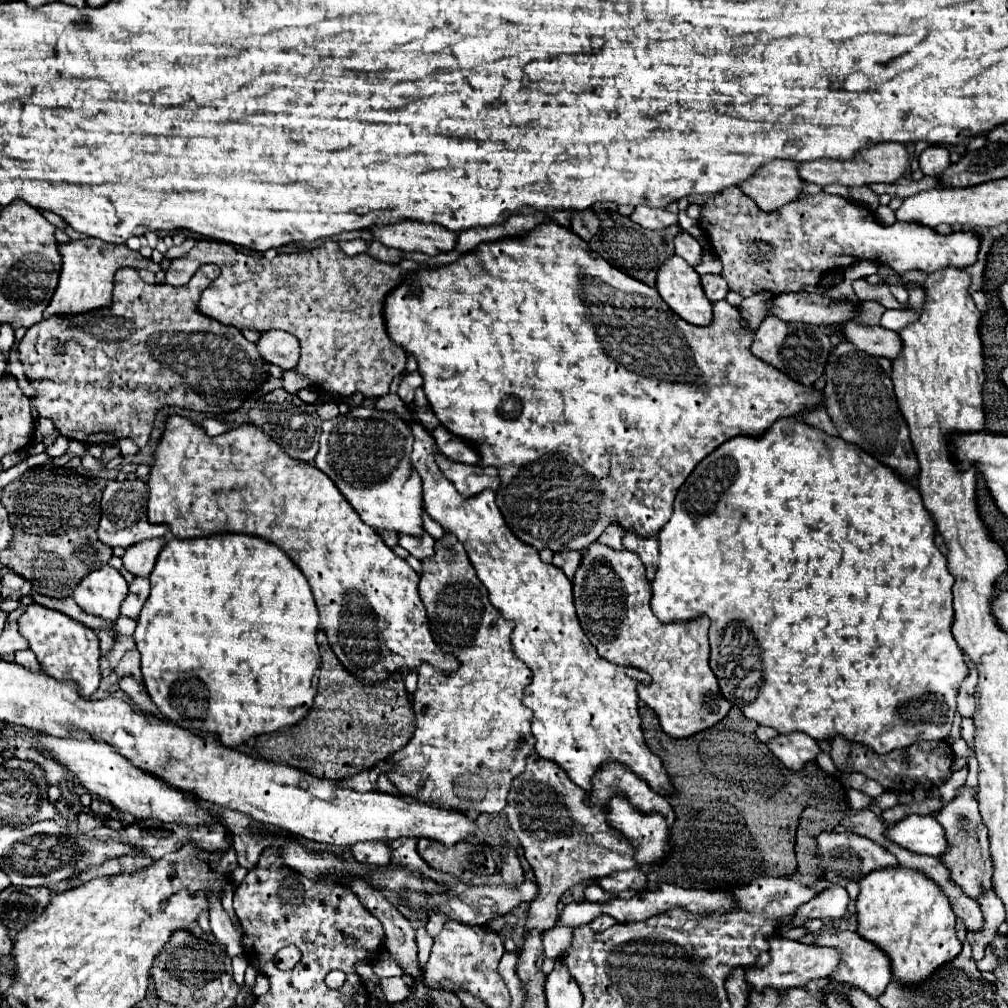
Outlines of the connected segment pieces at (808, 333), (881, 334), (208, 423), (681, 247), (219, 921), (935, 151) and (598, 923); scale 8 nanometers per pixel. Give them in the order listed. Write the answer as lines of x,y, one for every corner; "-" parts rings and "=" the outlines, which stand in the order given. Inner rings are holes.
768,315
758,331
754,333
754,343
752,343
752,353
762,359
764,363
780,369
786,373
790,379
802,383
802,385
812,385
824,371
828,353
832,351
830,337
828,337
828,327
824,325
806,325
806,323
788,323
782,319
774,319
774,315
=
846,321
842,325
842,335
852,341
858,349
874,355
874,357
886,357
894,361
902,351
902,339
896,331
884,329
884,327
868,327
862,323
=
204,419
202,427
204,427
206,433
212,435
212,437
214,437
214,435
222,435
222,433
228,431
228,423
226,423
226,421
220,421
220,419
=
680,231
676,237
674,237
674,245
676,245
676,253
686,259
690,265
696,265
700,261
700,255
702,255
702,245
686,231
=
214,899
214,903
210,903
210,929
214,937
224,945
230,959
242,953
242,935
232,927
230,917
220,905
220,899
=
926,147
920,157
920,169
924,175
934,175
938,177
940,173
944,173
952,163
950,163
950,153
946,147
=
598,915
596,919
592,919
592,921
588,923
588,927
594,929
594,931
606,931
606,927
612,927
614,923
616,923
616,921
614,921
612,915

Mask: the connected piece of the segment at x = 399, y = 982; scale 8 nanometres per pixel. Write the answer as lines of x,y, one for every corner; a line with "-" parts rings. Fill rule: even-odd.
386,977
380,979
380,987
384,993
384,999
394,1003
398,999
406,999
406,995
410,993
410,987
406,987
406,979
404,977

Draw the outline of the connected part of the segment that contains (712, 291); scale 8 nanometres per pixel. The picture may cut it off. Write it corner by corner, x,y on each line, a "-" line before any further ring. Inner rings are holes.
702,275
702,287
710,301
724,299
728,293
728,283
722,279
722,275

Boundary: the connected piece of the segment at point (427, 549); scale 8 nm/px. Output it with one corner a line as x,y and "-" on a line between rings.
426,533
422,539
414,539
410,535
400,535
400,545
416,559
428,559
434,555
434,539

